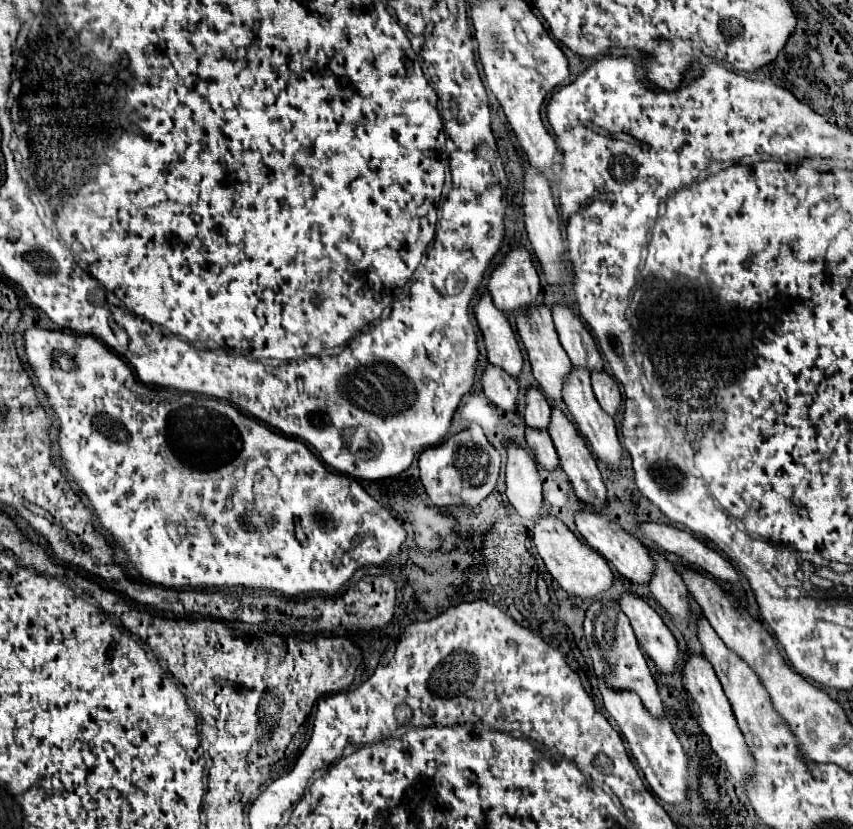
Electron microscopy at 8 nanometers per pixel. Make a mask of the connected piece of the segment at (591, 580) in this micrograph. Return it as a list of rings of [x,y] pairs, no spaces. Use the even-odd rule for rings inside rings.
[[[541,516],[533,526],[533,542],[551,576],[563,590],[581,598],[597,598],[613,586],[613,572],[599,552],[581,542],[559,518]]]

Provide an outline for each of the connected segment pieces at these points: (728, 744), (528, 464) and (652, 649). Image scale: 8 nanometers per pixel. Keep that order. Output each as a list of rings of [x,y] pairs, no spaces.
[[[687,652],[687,660],[683,666],[683,686],[687,690],[689,696],[689,710],[695,716],[695,720],[699,722],[701,730],[709,736],[711,748],[715,750],[715,754],[727,764],[727,770],[731,772],[731,776],[745,788],[747,786],[747,774],[753,768],[753,756],[745,750],[745,738],[733,718],[729,700],[723,694],[723,688],[719,684],[719,678],[715,676],[715,670],[711,666],[711,662],[699,654],[699,652]]]
[[[505,442],[507,446],[507,498],[515,506],[521,518],[533,522],[539,518],[543,496],[541,496],[541,478],[537,464],[529,452],[519,448],[515,442]]]
[[[623,592],[619,598],[619,606],[631,620],[639,646],[657,664],[659,672],[673,674],[677,670],[679,648],[675,636],[663,624],[661,616],[633,592]]]

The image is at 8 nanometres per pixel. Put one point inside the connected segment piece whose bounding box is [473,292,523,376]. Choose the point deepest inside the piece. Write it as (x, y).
(502, 349)

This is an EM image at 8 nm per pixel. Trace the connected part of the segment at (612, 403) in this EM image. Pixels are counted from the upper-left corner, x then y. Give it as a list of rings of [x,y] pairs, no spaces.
[[[593,370],[591,372],[591,384],[593,384],[593,392],[595,392],[601,408],[607,414],[615,416],[617,408],[621,406],[621,392],[619,392],[617,382],[605,370],[601,370],[601,372]]]

